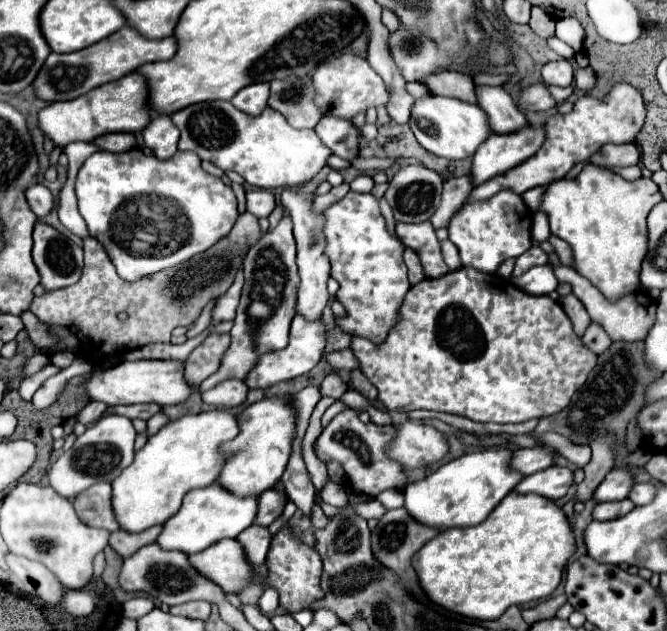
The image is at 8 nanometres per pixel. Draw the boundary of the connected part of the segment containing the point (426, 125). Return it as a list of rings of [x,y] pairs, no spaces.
[[[426,96],[424,100],[418,100],[412,110],[410,128],[416,136],[416,140],[432,154],[444,156],[448,160],[462,160],[476,154],[478,146],[492,134],[490,124],[486,122],[486,114],[482,114],[480,106],[466,104],[454,98],[442,98],[442,96]]]

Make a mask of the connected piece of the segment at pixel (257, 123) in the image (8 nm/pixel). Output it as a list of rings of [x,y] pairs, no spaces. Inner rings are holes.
[[[226,100],[200,102],[172,114],[172,122],[182,132],[178,150],[196,152],[202,160],[212,162],[222,170],[238,172],[256,188],[284,188],[312,180],[332,156],[314,130],[292,128],[278,110],[266,106],[260,116],[240,112]]]

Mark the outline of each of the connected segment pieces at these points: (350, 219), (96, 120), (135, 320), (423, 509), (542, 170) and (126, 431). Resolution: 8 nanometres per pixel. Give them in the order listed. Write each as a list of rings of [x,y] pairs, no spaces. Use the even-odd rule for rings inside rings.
[[[348,192],[340,202],[324,210],[326,216],[326,254],[330,258],[330,276],[340,284],[336,298],[346,308],[344,318],[336,318],[338,326],[348,334],[358,334],[374,344],[382,344],[390,326],[398,320],[398,308],[410,288],[406,264],[402,260],[404,244],[386,232],[378,200],[372,194]]]
[[[134,72],[118,82],[98,86],[76,100],[48,104],[38,112],[38,128],[54,146],[66,148],[70,142],[94,142],[108,132],[140,132],[150,122],[150,112],[146,108],[146,84]]]
[[[250,212],[238,216],[232,232],[218,240],[210,250],[194,256],[190,262],[178,268],[168,268],[156,272],[154,276],[142,278],[138,282],[124,282],[114,270],[104,246],[92,238],[82,238],[84,242],[84,272],[82,278],[66,288],[52,290],[40,298],[34,298],[30,312],[34,312],[46,324],[58,324],[70,328],[82,342],[86,358],[104,358],[108,354],[122,354],[150,342],[170,342],[170,334],[176,326],[190,326],[200,316],[202,308],[222,296],[234,282],[234,274],[240,266],[240,250],[252,246],[260,238],[258,218]],[[122,304],[138,304],[138,316],[128,316],[128,320],[118,322],[116,314],[124,312]]]
[[[494,448],[464,454],[448,464],[440,466],[430,476],[410,482],[404,488],[404,508],[416,520],[436,530],[448,530],[456,526],[476,526],[486,518],[492,508],[512,492],[512,488],[520,482],[522,474],[510,470],[506,464],[510,460],[510,450]]]
[[[626,82],[614,84],[604,98],[592,98],[582,96],[572,112],[568,114],[554,114],[544,122],[546,128],[546,140],[542,148],[522,162],[522,166],[516,166],[514,170],[508,170],[506,174],[492,178],[490,182],[484,182],[482,186],[476,186],[468,200],[464,204],[472,204],[476,200],[488,200],[500,190],[512,190],[516,194],[524,194],[530,188],[546,186],[554,180],[560,180],[574,164],[588,162],[592,154],[596,154],[604,144],[628,144],[634,142],[634,138],[640,134],[646,120],[646,108],[640,90],[634,86],[628,86]]]
[[[106,414],[96,424],[88,426],[88,430],[76,438],[74,446],[62,452],[62,456],[58,456],[58,460],[54,460],[48,466],[48,484],[58,494],[66,498],[74,498],[76,494],[84,492],[92,484],[112,482],[126,466],[134,462],[134,436],[136,430],[130,418]]]

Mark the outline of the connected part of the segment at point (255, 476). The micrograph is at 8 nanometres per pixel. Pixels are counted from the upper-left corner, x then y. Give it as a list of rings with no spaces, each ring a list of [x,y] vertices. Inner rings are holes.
[[[264,398],[246,406],[236,420],[240,434],[220,446],[224,464],[218,474],[218,484],[238,496],[260,496],[276,484],[288,464],[290,446],[296,434],[296,416],[284,398]]]

